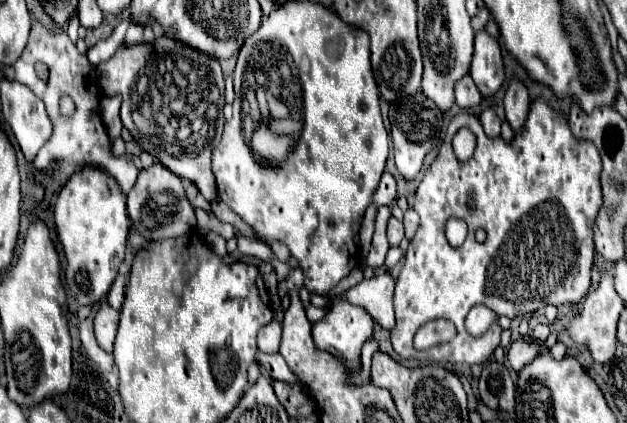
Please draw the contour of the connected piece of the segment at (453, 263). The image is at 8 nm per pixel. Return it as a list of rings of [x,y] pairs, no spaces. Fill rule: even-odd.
[[[537,99],[531,109],[529,109],[529,117],[527,117],[527,123],[525,123],[525,131],[515,135],[515,139],[511,143],[505,143],[501,137],[487,137],[479,119],[475,115],[469,115],[469,113],[459,113],[451,119],[449,127],[447,127],[447,135],[445,135],[445,141],[441,145],[441,151],[437,155],[437,159],[433,161],[433,165],[429,167],[429,171],[425,173],[423,181],[419,183],[417,191],[415,191],[415,203],[413,203],[413,209],[419,213],[421,217],[421,225],[419,225],[419,231],[415,233],[415,237],[409,241],[409,247],[405,251],[405,261],[403,261],[403,269],[401,273],[397,275],[395,279],[395,293],[393,293],[393,303],[395,303],[395,327],[391,329],[391,343],[393,343],[393,349],[395,353],[401,357],[401,359],[419,359],[419,361],[447,361],[447,363],[467,363],[467,365],[475,365],[475,363],[485,363],[493,351],[499,347],[499,335],[501,335],[501,327],[497,321],[491,323],[491,327],[479,335],[479,337],[473,337],[467,329],[465,329],[465,317],[467,313],[471,311],[471,307],[475,305],[485,305],[489,307],[497,317],[505,315],[509,319],[513,317],[523,317],[523,315],[529,315],[529,313],[535,313],[547,305],[567,305],[567,303],[579,303],[587,291],[589,291],[589,283],[591,283],[591,265],[593,265],[593,255],[595,255],[595,249],[593,249],[593,241],[591,241],[591,225],[595,221],[595,213],[599,211],[601,203],[603,203],[603,195],[599,191],[599,173],[601,173],[601,161],[599,161],[599,153],[595,149],[593,143],[589,141],[577,141],[569,129],[569,123],[567,119],[563,117],[563,113],[557,113],[553,111],[543,99]],[[461,127],[467,127],[475,139],[477,139],[477,147],[475,147],[475,155],[469,159],[469,161],[459,161],[453,153],[453,147],[451,147],[451,141],[453,141],[453,135],[461,129]],[[469,201],[475,201],[475,211],[469,209]],[[449,217],[457,217],[457,219],[463,219],[467,223],[467,239],[461,247],[451,247],[447,241],[445,241],[445,233],[443,233],[443,225]],[[477,227],[483,227],[487,231],[487,239],[483,245],[479,245],[475,241],[475,229]],[[433,319],[447,319],[455,325],[457,329],[457,335],[449,341],[449,343],[441,343],[437,347],[431,347],[431,349],[425,349],[425,351],[417,351],[413,347],[413,337],[415,337],[415,331],[427,323],[427,321],[433,321]]]

